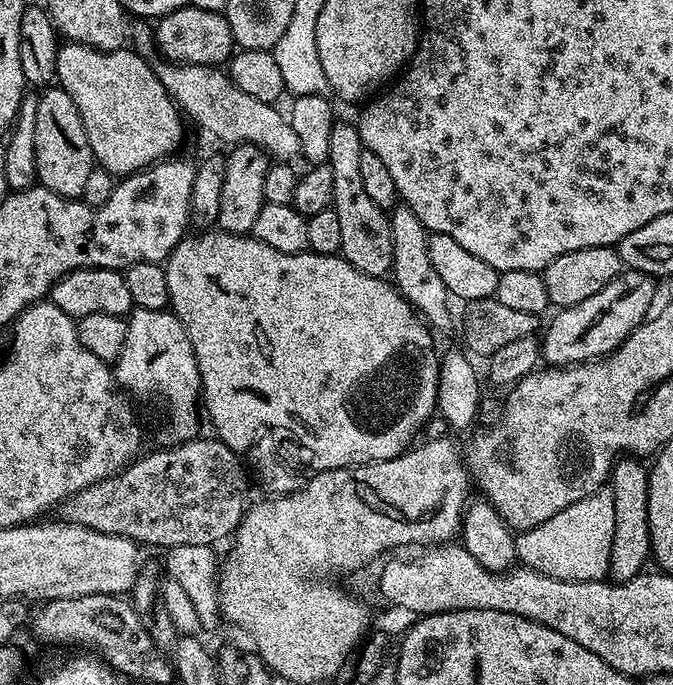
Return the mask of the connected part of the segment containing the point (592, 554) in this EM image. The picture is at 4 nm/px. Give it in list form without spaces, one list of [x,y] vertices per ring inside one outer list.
[[[608,490],[582,498],[542,526],[521,531],[516,536],[516,555],[527,567],[558,580],[604,580],[608,576],[610,546],[614,538],[614,502]]]

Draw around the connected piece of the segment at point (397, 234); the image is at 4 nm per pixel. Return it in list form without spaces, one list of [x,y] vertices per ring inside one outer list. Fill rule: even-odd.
[[[403,202],[391,209],[392,237],[394,238],[394,262],[391,279],[399,292],[412,303],[412,307],[433,329],[444,328],[448,324],[448,303],[450,297],[442,278],[434,271],[428,253],[429,231],[423,222]],[[436,327],[436,328],[435,328]]]

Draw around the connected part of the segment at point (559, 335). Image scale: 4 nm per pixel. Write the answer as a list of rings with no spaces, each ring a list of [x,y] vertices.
[[[624,270],[606,282],[598,294],[578,302],[578,306],[559,309],[542,335],[543,363],[548,366],[586,364],[616,351],[638,325],[649,319],[656,300],[656,284],[657,281],[645,272]]]

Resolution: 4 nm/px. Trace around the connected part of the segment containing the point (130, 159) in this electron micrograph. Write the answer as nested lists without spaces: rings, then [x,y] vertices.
[[[64,42],[58,50],[56,80],[59,87],[74,98],[74,106],[78,106],[78,114],[82,114],[82,126],[86,126],[86,138],[90,138],[93,161],[117,178],[141,172],[160,160],[169,159],[175,153],[172,151],[184,140],[185,117],[156,77],[155,67],[148,63],[145,57],[128,46],[100,52],[88,44]]]

